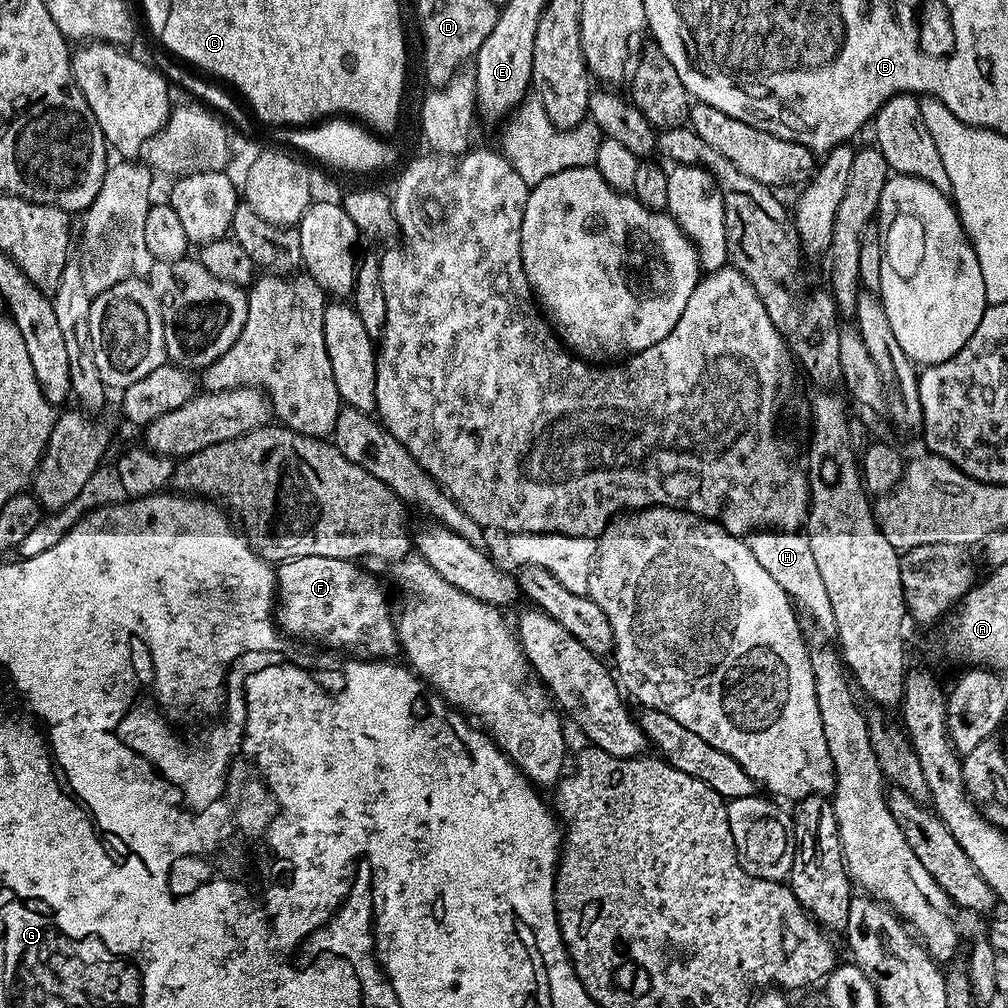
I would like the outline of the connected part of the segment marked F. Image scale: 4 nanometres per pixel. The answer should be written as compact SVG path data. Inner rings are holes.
M317 556L283 561L275 569L277 625L297 641L313 640L328 648L345 648L348 654L360 658L395 657L398 641L393 605L392 608L388 605L388 592L380 585L379 578L360 566L350 560Z

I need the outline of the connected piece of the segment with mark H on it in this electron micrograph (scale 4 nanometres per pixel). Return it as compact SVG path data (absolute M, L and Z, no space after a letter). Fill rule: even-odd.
M753 530L748 533L746 543L754 558L758 558L758 563L770 574L770 578L774 578L778 586L782 586L795 611L800 614L805 612L822 631L835 633L834 610L830 610L830 598L826 595L826 586L822 583L818 565L814 563L807 535L800 530Z

